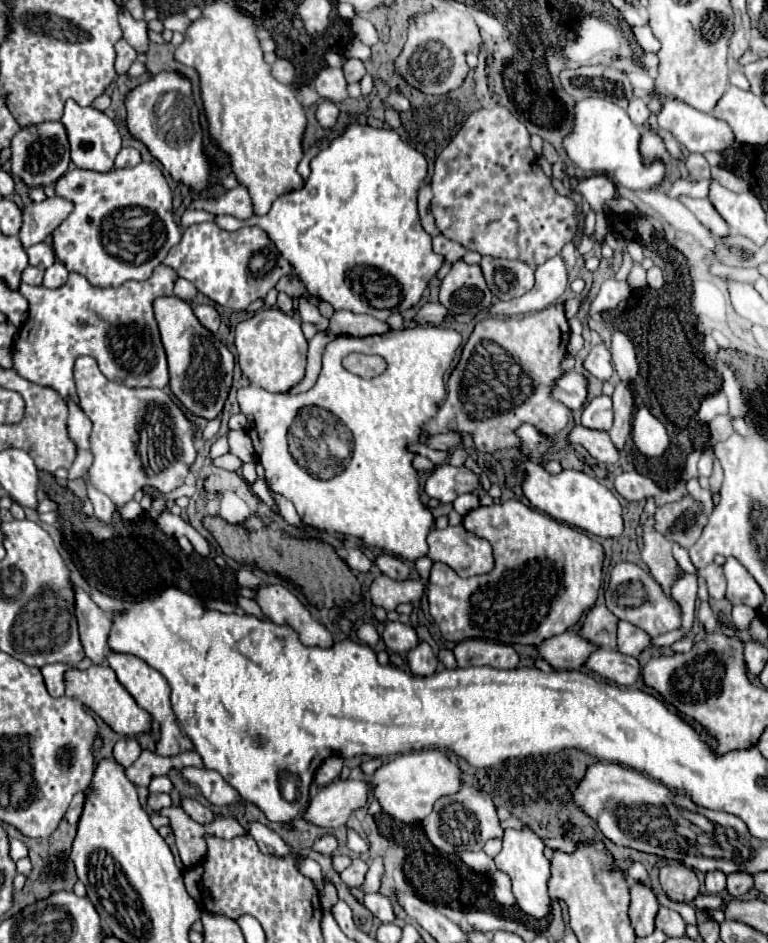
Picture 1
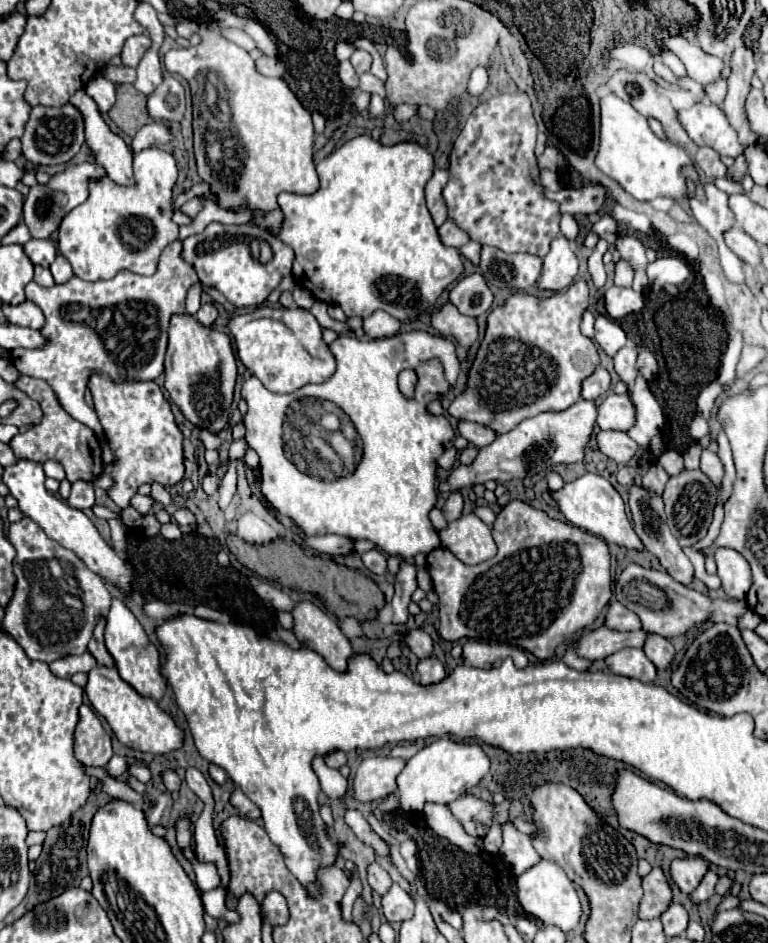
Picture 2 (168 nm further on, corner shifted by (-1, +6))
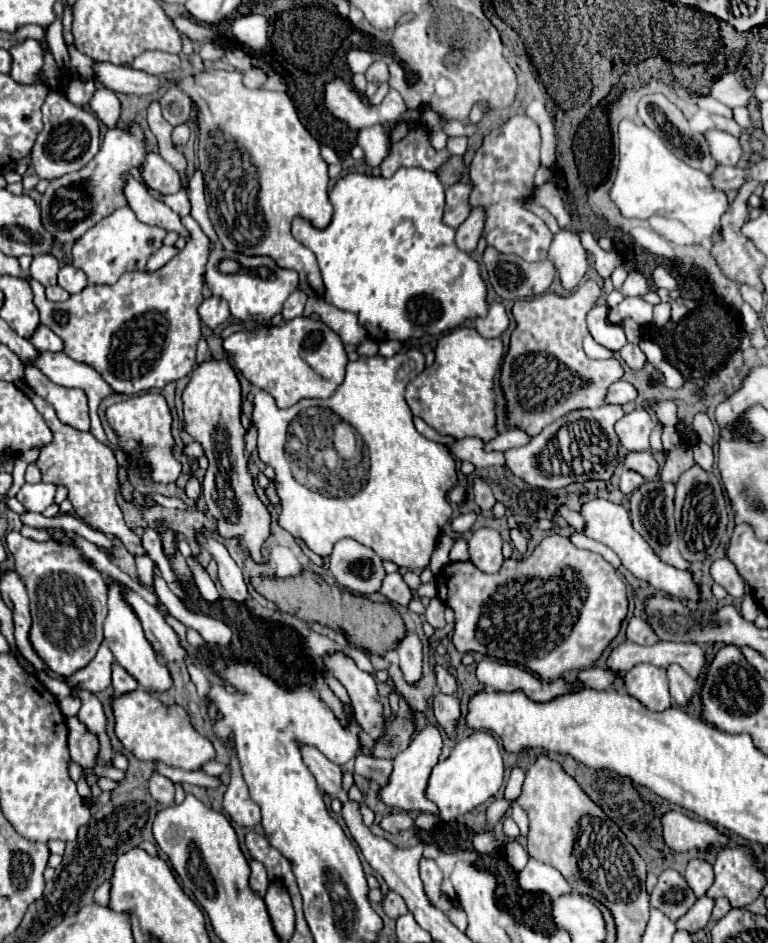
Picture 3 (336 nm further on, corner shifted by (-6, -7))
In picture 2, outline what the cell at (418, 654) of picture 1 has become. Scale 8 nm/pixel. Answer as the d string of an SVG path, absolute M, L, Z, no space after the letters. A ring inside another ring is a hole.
M428 657L422 659L418 663L418 683L420 685L432 685L432 683L440 683L446 677L446 671L442 667L442 663L436 657Z

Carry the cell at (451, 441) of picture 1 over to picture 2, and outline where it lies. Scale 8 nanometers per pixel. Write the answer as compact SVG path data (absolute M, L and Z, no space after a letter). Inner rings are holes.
M462 421L458 429L460 429L460 435L466 437L476 447L486 447L486 445L490 445L496 439L496 431L492 431L486 425L480 425L480 423Z

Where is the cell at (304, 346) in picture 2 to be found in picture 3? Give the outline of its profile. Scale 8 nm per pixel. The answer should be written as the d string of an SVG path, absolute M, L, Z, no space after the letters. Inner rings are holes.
M299 316L265 332L235 332L223 340L223 348L241 374L253 386L269 392L279 408L289 408L303 398L329 398L345 376L347 354L341 338L313 318Z

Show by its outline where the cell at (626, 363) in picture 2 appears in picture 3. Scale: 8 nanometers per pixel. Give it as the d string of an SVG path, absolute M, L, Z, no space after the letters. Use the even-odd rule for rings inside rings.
M625 344L625 348L621 348L619 354L631 370L641 370L645 366L645 354L639 350L637 344Z

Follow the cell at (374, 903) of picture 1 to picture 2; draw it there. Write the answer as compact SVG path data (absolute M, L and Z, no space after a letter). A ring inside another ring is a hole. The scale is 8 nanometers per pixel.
M392 885L392 889L382 897L382 909L388 923L402 923L414 917L414 901L410 895L400 887Z

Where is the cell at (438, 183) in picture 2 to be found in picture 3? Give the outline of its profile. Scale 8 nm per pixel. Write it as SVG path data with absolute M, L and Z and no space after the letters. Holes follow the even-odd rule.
M457 182L445 190L445 212L443 212L443 222L451 228L457 228L471 212L467 198L471 192L471 184Z

